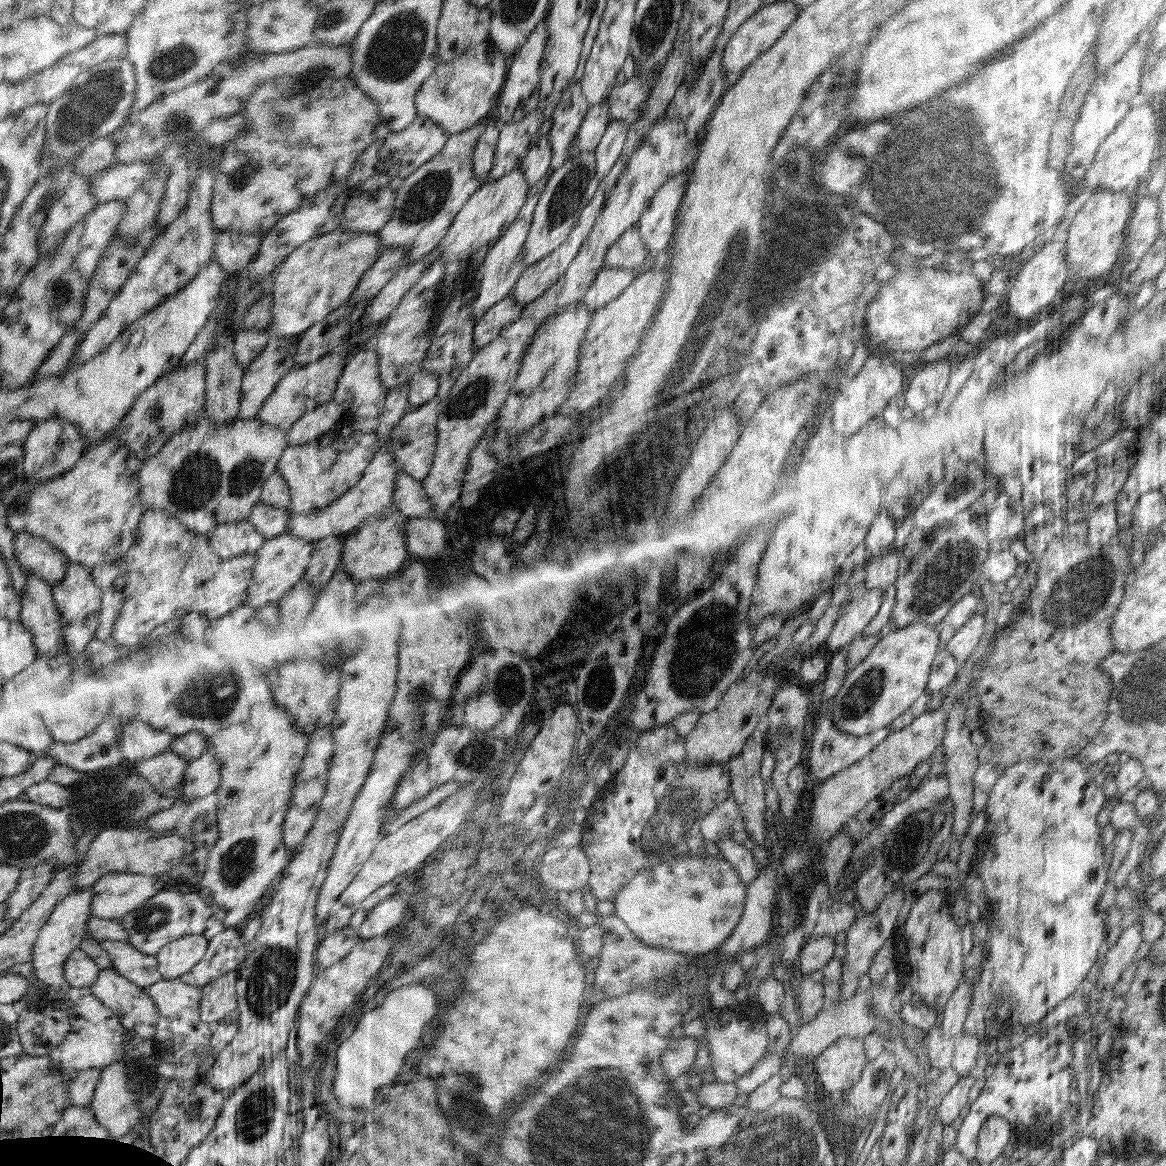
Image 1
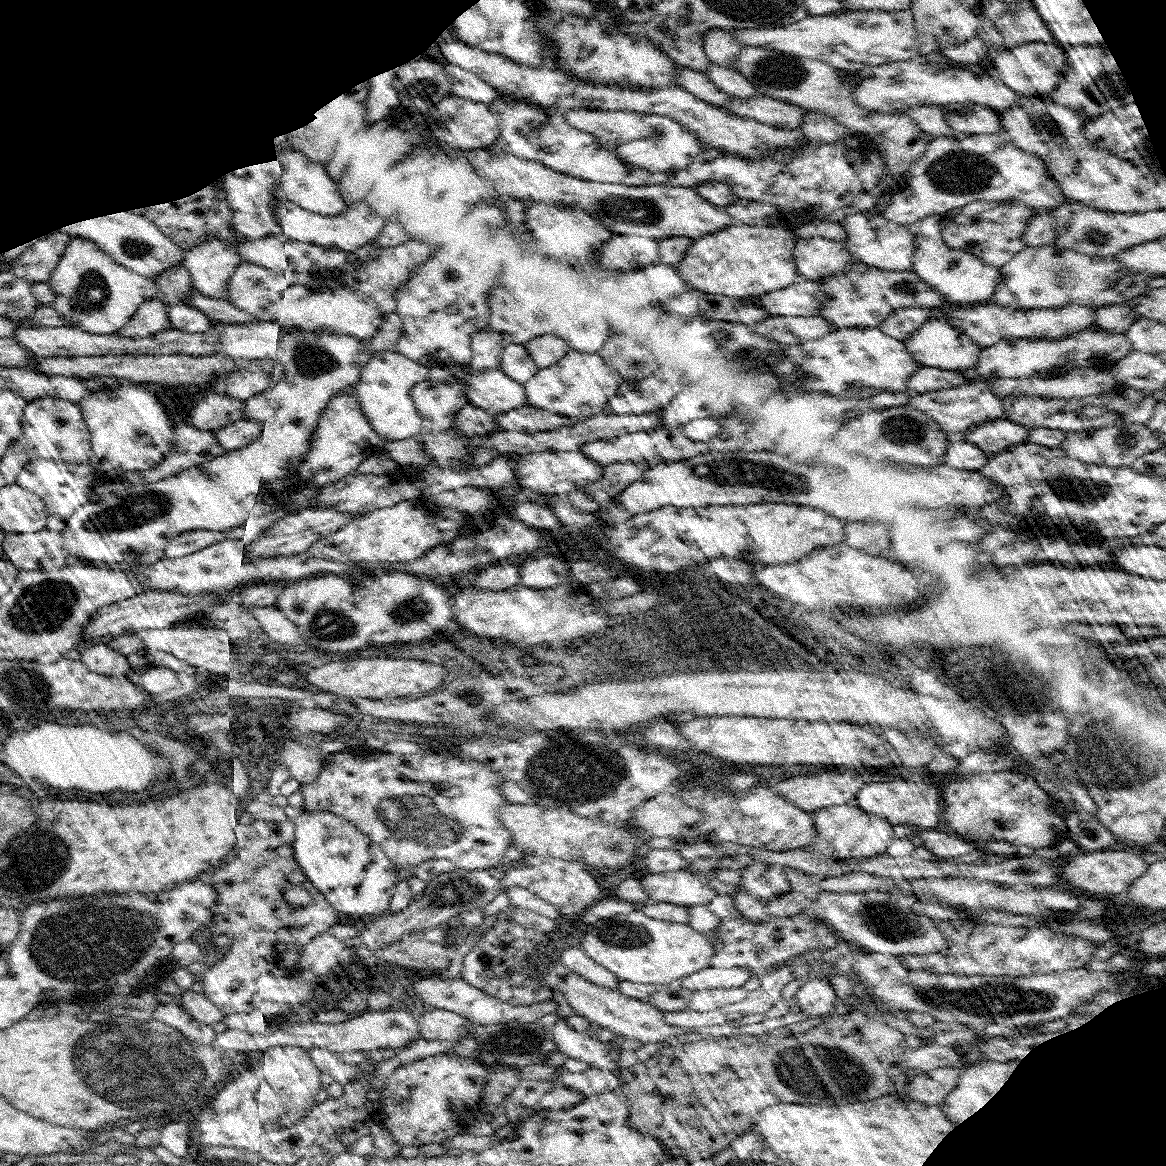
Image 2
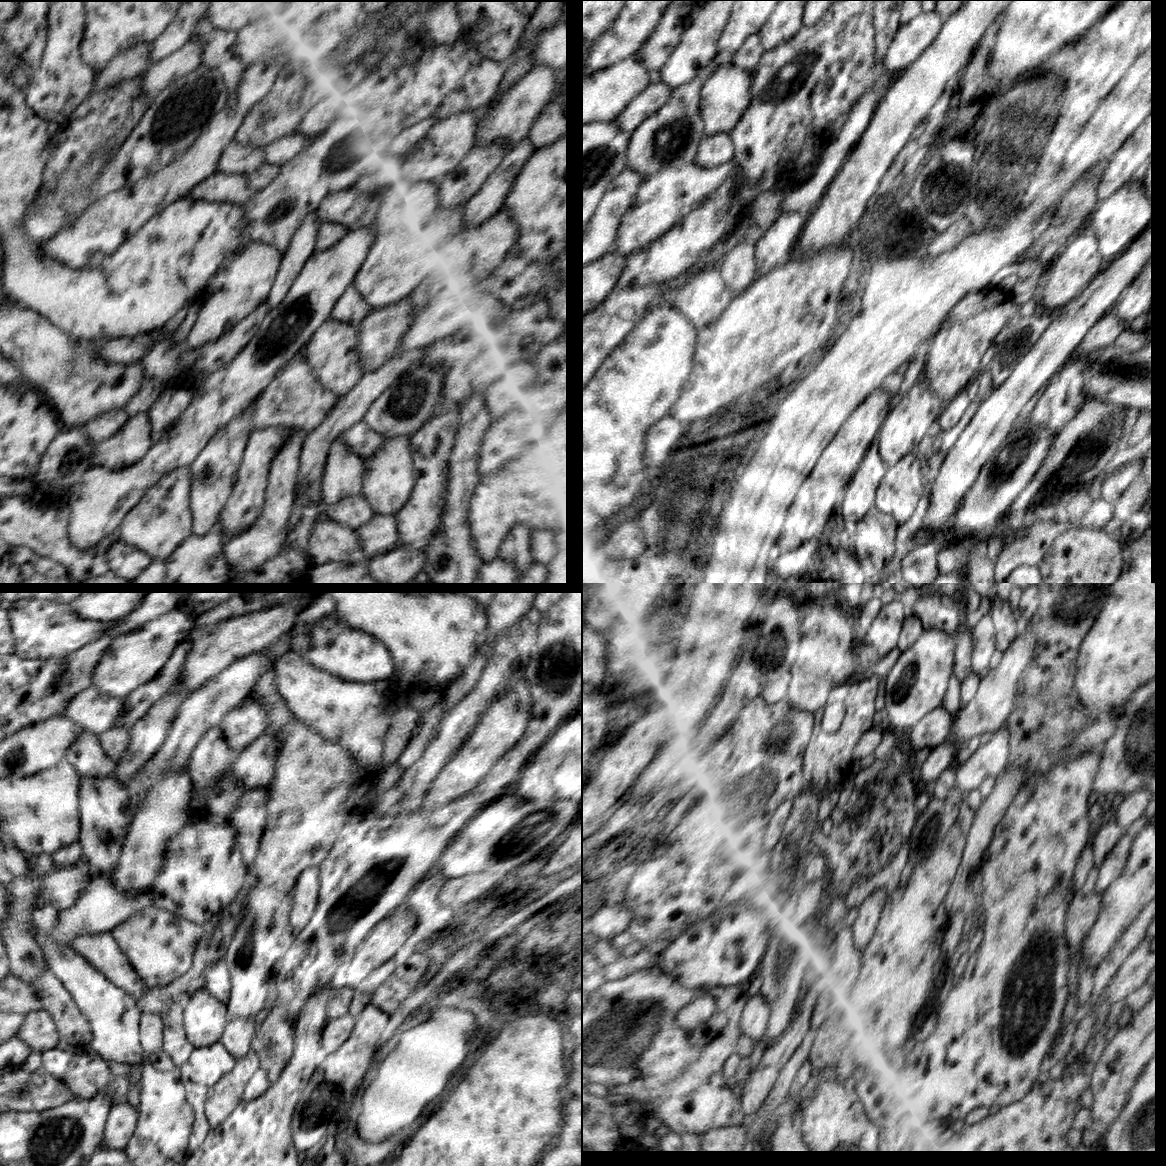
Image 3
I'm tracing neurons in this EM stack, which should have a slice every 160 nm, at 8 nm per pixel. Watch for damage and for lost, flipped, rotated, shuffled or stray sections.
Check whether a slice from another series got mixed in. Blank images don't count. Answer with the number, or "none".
none

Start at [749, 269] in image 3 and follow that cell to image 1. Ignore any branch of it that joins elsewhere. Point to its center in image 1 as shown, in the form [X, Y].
[628, 251]

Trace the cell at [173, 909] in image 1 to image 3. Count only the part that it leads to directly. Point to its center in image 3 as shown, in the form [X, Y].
[218, 981]

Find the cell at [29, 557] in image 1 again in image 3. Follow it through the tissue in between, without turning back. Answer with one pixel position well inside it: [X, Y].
[127, 560]

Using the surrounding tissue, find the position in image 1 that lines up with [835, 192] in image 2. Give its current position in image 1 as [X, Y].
[341, 156]

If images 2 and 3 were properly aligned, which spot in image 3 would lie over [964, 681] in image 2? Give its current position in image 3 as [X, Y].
[855, 300]

